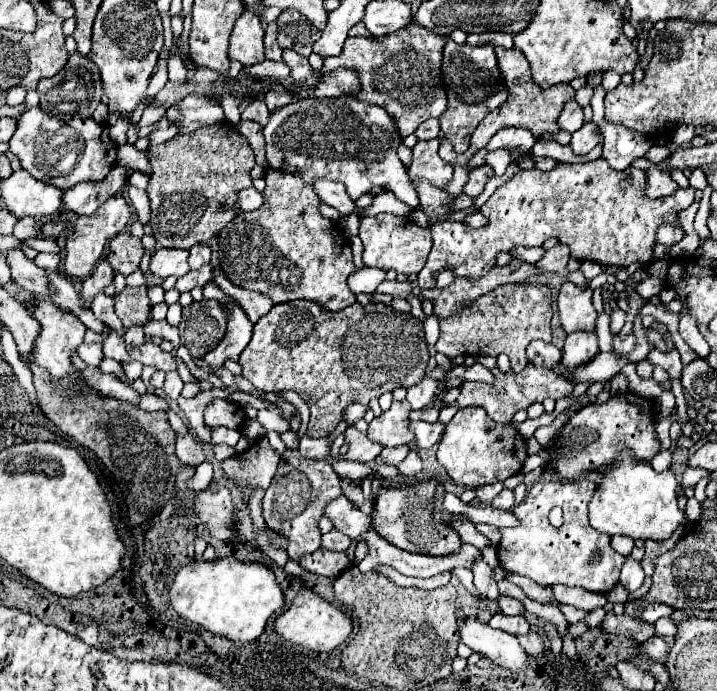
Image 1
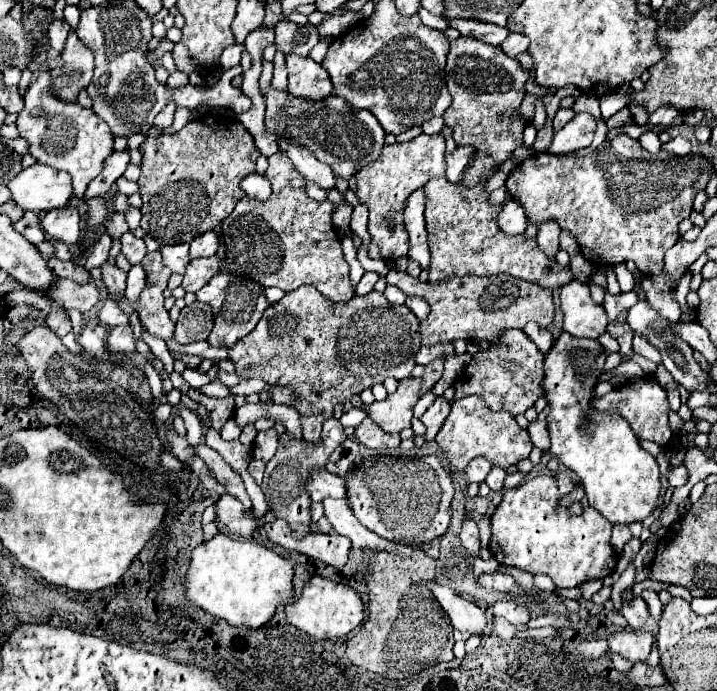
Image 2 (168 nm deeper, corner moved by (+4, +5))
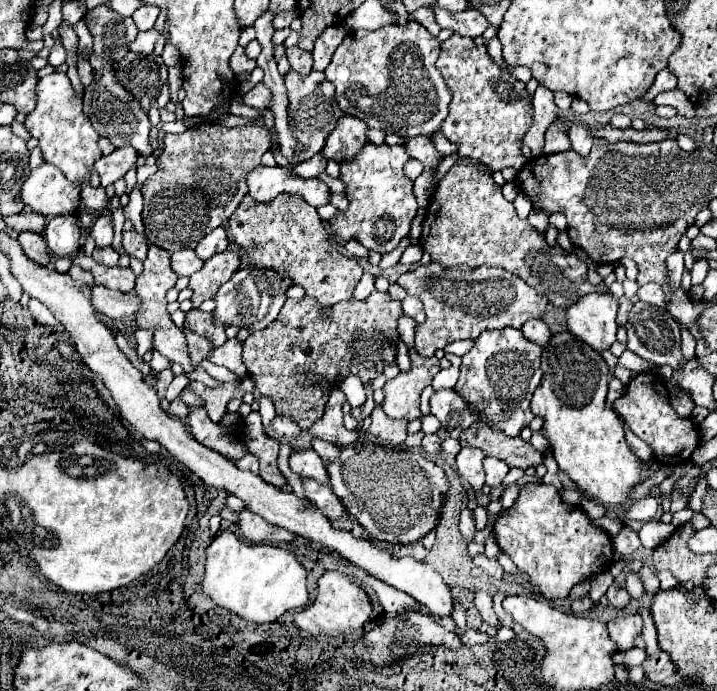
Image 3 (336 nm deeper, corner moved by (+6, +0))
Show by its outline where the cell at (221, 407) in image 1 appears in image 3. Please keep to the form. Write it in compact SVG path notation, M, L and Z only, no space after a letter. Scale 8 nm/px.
M239 380L229 382L229 384L221 384L221 386L215 388L215 390L207 388L207 386L201 384L201 382L191 382L189 388L195 388L197 394L205 400L205 404L207 404L207 414L209 414L209 418L211 418L215 424L217 424L217 422L221 420L221 416L227 412L227 402L229 402L231 398L239 398L239 396L245 394L245 390L239 388Z

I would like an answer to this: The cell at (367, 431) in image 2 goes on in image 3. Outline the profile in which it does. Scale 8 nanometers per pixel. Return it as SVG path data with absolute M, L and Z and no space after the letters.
M375 406L371 412L371 426L367 434L383 446L399 446L407 438L407 420L389 420L383 408Z

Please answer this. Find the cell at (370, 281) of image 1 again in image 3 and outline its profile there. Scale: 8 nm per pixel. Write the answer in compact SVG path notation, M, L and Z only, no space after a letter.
M365 272L363 276L361 276L361 280L359 280L359 284L355 286L355 290L353 290L353 298L355 300L365 300L371 292L373 292L373 282L375 282L375 276L371 274L371 272Z

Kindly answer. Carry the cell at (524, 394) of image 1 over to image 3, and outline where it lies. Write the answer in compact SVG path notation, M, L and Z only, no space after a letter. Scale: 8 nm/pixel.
M517 328L485 330L475 340L475 346L461 356L461 372L457 380L457 392L469 404L485 412L491 428L505 432L507 436L519 436L523 428L533 420L529 408L531 396L541 380L541 346L525 340L523 332Z

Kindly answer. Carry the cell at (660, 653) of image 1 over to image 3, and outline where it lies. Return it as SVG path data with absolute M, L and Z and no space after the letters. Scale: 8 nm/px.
M611 584L605 596L607 596L609 604L613 604L619 610L623 610L629 604L629 600L631 600L631 596L627 594L627 590L623 586L617 586L617 584Z

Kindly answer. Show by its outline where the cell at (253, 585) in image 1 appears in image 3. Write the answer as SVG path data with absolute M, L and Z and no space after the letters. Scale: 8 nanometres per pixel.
M221 532L207 548L203 592L221 608L249 622L275 622L281 614L309 602L307 570L297 558L279 546L247 544L233 532Z

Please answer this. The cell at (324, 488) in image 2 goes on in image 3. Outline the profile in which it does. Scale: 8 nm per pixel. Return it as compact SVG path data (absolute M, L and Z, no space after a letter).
M295 450L289 458L289 466L295 474L303 476L303 478L313 478L317 482L327 482L327 470L323 460L317 456L315 450Z

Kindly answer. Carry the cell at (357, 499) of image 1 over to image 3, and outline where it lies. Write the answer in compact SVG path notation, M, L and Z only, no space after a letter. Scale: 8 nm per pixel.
M313 440L313 450L323 458L323 460L327 460L327 462L333 462L335 458L337 458L337 454L339 454L339 450L335 448L335 444L325 444L323 440Z

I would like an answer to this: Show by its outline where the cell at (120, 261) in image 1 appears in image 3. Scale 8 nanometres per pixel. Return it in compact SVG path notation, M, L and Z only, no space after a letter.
M137 230L123 232L123 248L129 256L145 260L145 256L147 256L147 238L145 238L145 234L139 234Z

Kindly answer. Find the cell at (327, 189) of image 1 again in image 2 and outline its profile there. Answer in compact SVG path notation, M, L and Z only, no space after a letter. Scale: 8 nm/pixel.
M285 137L279 139L279 147L283 151L287 151L289 159L293 161L293 165L303 173L303 177L311 183L317 183L321 189L331 191L335 189L335 173L331 171L331 167L327 167L325 163L317 161L307 149L291 145Z

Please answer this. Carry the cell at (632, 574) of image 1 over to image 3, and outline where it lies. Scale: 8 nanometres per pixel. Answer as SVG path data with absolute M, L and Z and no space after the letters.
M627 524L621 528L621 532L611 542L613 542L613 552L617 556L629 556L641 546L637 532L633 532Z

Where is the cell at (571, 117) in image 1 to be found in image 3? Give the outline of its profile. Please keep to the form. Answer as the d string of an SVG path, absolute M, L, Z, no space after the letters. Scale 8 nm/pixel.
M551 124L549 130L545 132L545 154L557 154L557 152L565 152L571 150L571 142L565 130L561 130L559 126Z

